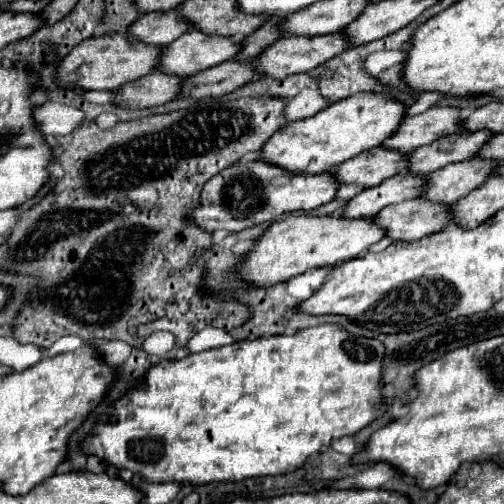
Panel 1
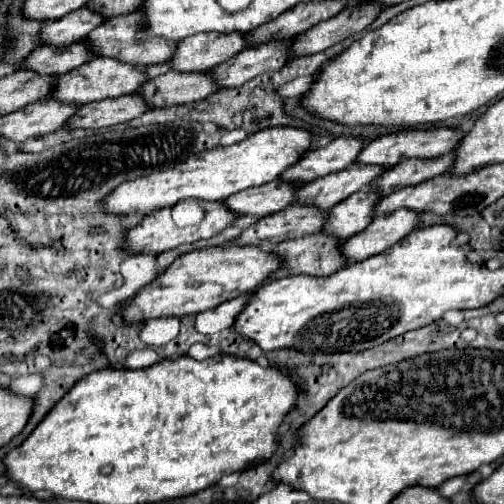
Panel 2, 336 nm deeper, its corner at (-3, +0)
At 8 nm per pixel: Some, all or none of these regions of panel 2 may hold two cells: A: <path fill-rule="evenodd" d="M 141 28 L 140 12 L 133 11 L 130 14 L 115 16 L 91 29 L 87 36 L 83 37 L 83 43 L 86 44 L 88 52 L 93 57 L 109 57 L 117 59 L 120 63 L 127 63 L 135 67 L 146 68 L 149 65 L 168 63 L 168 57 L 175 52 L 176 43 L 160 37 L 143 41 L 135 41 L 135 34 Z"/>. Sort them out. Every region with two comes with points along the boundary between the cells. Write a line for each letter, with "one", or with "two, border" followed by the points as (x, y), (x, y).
A: one

